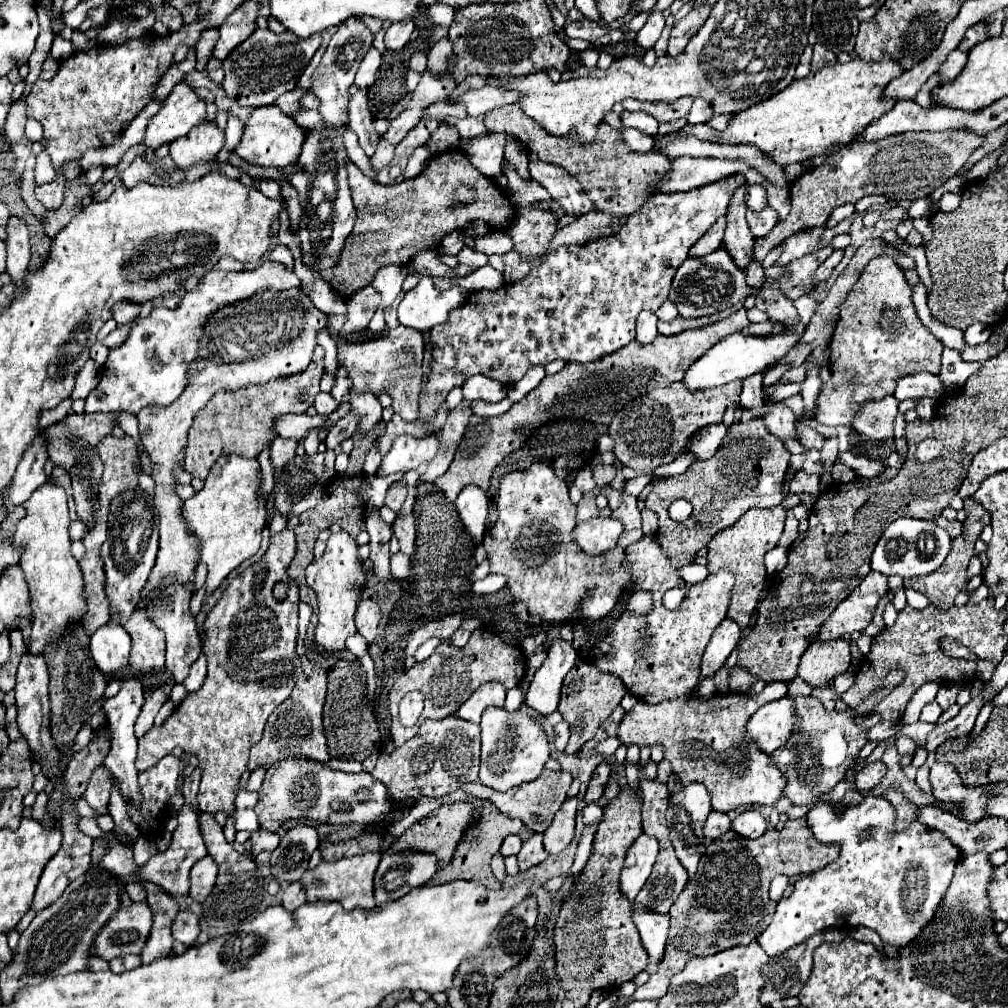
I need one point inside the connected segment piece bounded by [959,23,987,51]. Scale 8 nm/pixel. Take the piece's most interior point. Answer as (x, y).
(976, 34)

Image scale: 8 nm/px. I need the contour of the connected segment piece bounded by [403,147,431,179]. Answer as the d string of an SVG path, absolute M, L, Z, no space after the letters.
M425 147L415 149L415 153L411 155L411 159L409 159L409 163L407 163L405 171L403 171L405 179L413 179L413 177L417 177L417 175L425 169L425 165L427 165L429 159L431 159L431 153L427 153Z

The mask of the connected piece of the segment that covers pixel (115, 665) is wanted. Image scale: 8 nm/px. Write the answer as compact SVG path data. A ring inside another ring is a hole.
M107 623L95 631L91 637L91 655L95 659L95 665L103 673L119 671L127 665L131 651L131 639L127 637L127 631L117 623Z

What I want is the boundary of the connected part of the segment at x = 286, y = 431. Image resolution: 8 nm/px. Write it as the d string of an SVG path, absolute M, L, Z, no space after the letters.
M283 415L277 423L275 423L275 433L286 439L303 439L307 437L309 429L323 429L325 427L325 419L321 415L309 417L309 415Z

